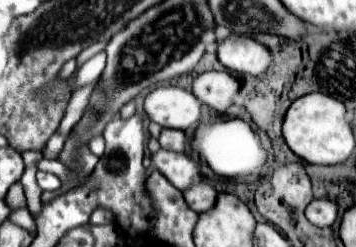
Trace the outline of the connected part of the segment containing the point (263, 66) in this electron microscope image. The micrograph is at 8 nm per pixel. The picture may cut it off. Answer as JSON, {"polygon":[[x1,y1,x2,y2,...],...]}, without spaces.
{"polygon":[[231,34,219,44,219,62,235,72,261,76,273,68,273,54,267,46,245,34]]}

